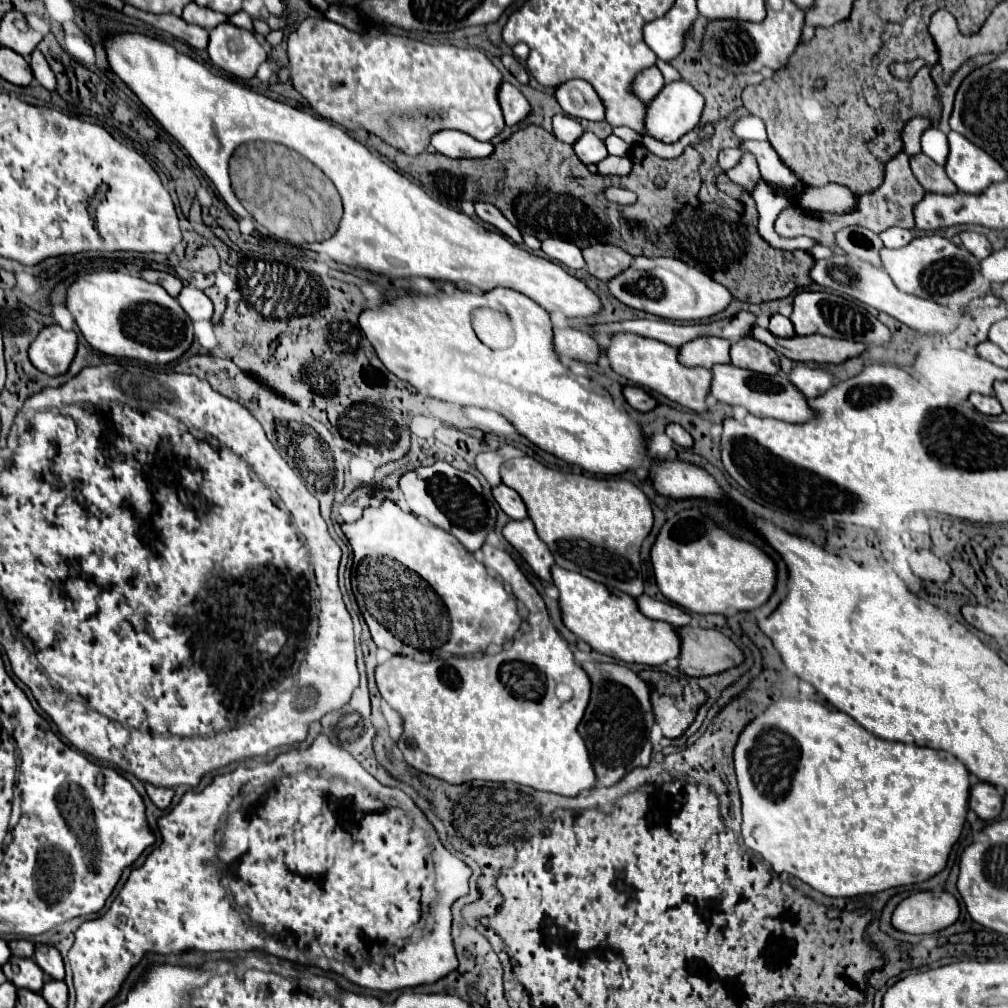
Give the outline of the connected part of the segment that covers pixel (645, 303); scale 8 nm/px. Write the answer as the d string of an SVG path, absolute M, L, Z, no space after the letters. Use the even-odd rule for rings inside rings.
M634 257L632 265L608 283L608 289L618 301L622 301L628 307L674 321L706 319L710 315L724 311L732 301L732 293L724 289L722 283L712 281L710 275L696 271L696 267L688 267L680 259L668 257Z

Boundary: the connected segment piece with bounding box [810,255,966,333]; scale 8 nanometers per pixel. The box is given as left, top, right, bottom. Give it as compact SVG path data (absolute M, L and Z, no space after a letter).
M836 255L832 259L816 261L816 267L810 271L810 277L818 285L846 293L870 307L876 307L878 311L884 311L884 313L896 317L900 323L904 323L920 333L952 333L962 327L964 317L966 317L964 309L950 309L950 307L932 303L928 299L918 299L916 295L908 295L908 293L900 291L892 283L892 279L888 279L888 273L884 269L878 269L878 267L864 263L860 259L854 259L850 255Z

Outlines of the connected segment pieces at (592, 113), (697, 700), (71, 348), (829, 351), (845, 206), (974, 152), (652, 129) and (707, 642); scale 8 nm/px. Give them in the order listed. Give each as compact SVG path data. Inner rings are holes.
M572 79L562 83L556 89L556 99L560 107L572 117L590 119L590 121L604 119L604 105L600 103L594 87L590 87L588 81Z
M640 671L650 687L650 703L664 737L680 737L694 721L698 707L706 701L704 691L692 691L684 677L670 677L660 671Z
M50 325L40 331L36 341L30 345L30 361L40 367L42 373L62 375L72 363L78 349L78 335L66 331L60 325Z
M754 325L750 335L760 343L772 347L776 353L792 359L792 361L814 361L814 363L842 363L848 357L860 355L864 351L864 343L844 341L844 339L830 339L824 335L808 335L808 337L790 337L780 339L774 337L768 329Z
M830 183L828 187L808 187L800 195L800 207L824 213L850 213L858 207L858 195L838 183Z
M950 131L948 143L950 155L946 163L946 173L954 181L958 191L976 195L998 179L1006 179L1006 171L1002 169L1002 165L960 133Z
M680 79L680 81L666 83L664 89L648 105L646 133L664 143L676 143L682 135L686 135L700 123L702 111L704 111L704 97L688 81Z
M678 627L680 665L678 671L688 677L716 675L744 661L742 651L720 631L702 627Z

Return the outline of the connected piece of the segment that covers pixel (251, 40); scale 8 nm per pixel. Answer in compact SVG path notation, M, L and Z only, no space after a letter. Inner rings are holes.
M232 23L216 25L210 31L208 55L214 65L240 79L252 79L258 65L268 59L268 53L258 43L256 35Z

